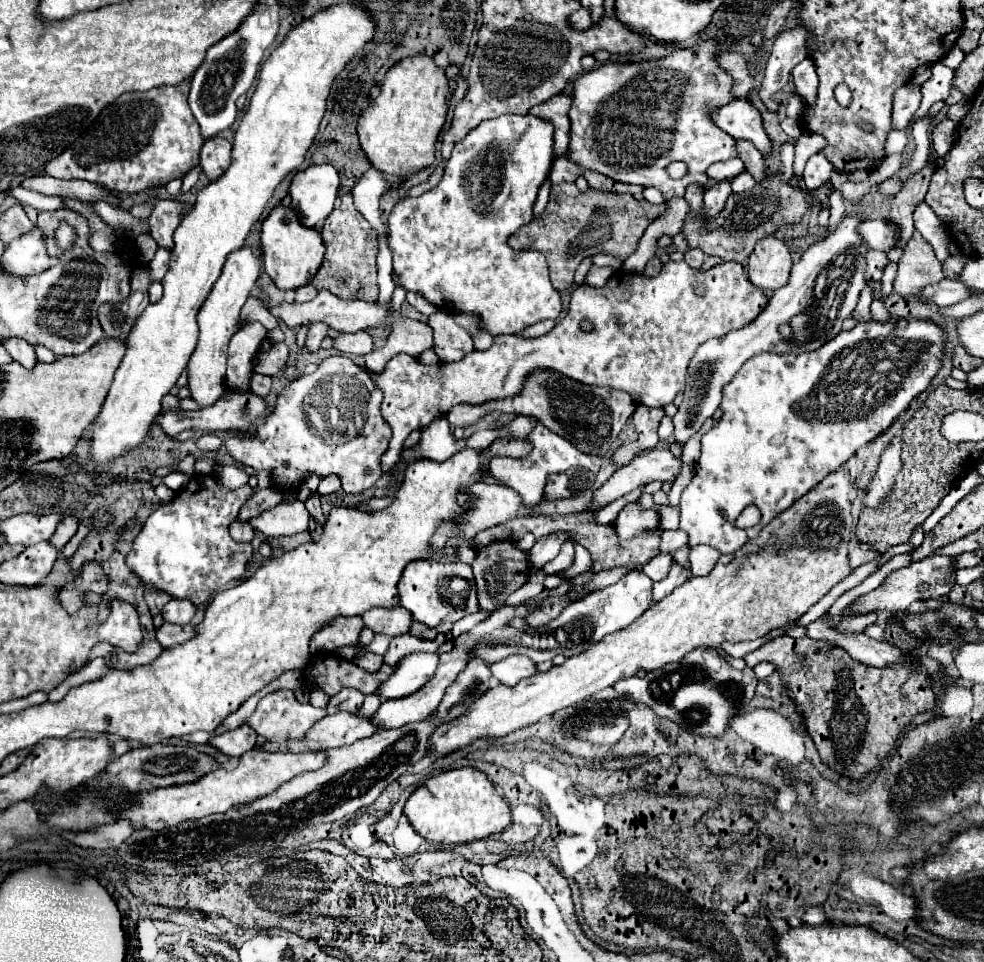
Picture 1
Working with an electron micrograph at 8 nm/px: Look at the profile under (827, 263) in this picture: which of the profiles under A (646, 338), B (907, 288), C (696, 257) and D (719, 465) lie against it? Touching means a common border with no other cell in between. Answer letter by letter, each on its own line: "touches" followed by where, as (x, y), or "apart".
A: touches (720, 337)
B: apart
C: apart
D: touches (775, 353)

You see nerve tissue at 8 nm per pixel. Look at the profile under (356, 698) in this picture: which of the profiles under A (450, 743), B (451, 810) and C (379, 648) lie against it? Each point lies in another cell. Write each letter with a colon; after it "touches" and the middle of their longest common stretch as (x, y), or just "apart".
A: apart
B: apart
C: apart

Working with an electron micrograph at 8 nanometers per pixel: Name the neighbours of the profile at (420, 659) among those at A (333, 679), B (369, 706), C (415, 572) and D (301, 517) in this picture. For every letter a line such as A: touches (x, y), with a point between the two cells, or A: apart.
A: touches (385, 680)
B: touches (380, 695)
C: apart
D: apart

